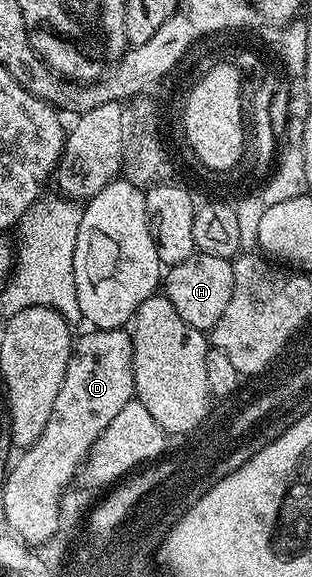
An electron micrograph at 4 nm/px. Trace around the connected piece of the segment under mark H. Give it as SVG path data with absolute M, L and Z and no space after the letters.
M195 252L188 256L188 260L180 260L180 264L165 271L164 293L168 300L172 300L172 308L180 312L185 322L192 324L192 328L209 332L220 320L220 316L224 316L228 300L232 300L233 283L234 263L231 259Z

